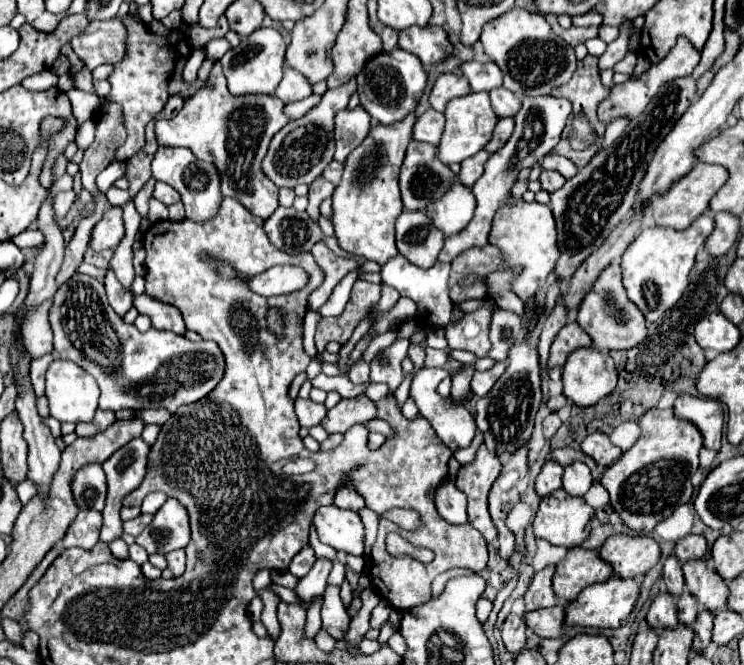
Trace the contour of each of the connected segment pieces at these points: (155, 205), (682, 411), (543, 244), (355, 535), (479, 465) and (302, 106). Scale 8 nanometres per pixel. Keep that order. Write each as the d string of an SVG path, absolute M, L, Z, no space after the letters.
M153 197L150 199L148 216L152 223L157 222L158 220L159 222L167 220L168 214L167 206Z
M681 394L675 402L677 418L685 418L703 432L703 446L709 450L721 450L723 436L723 408L717 400L709 398L693 398L689 394Z
M509 194L509 200L495 212L493 228L489 232L489 244L501 250L505 270L521 268L521 272L511 280L511 288L523 302L531 300L535 292L545 284L547 274L555 268L559 258L557 228L551 208L535 200L533 202L525 202L523 198L515 200L513 194Z
M321 506L313 516L313 526L323 544L347 554L363 554L363 524L357 512Z
M481 446L475 462L463 466L455 480L457 488L465 492L469 500L469 524L483 534L487 544L497 540L499 534L487 510L487 494L499 472L501 462L497 460L497 456L491 456L491 452L487 452L485 446Z
M311 94L309 98L305 98L305 100L299 100L299 102L291 102L291 104L287 104L285 108L283 108L283 112L285 112L285 116L287 118L291 118L291 120L295 120L295 118L301 118L301 116L305 116L317 102L321 100L321 96L317 96L317 94Z

